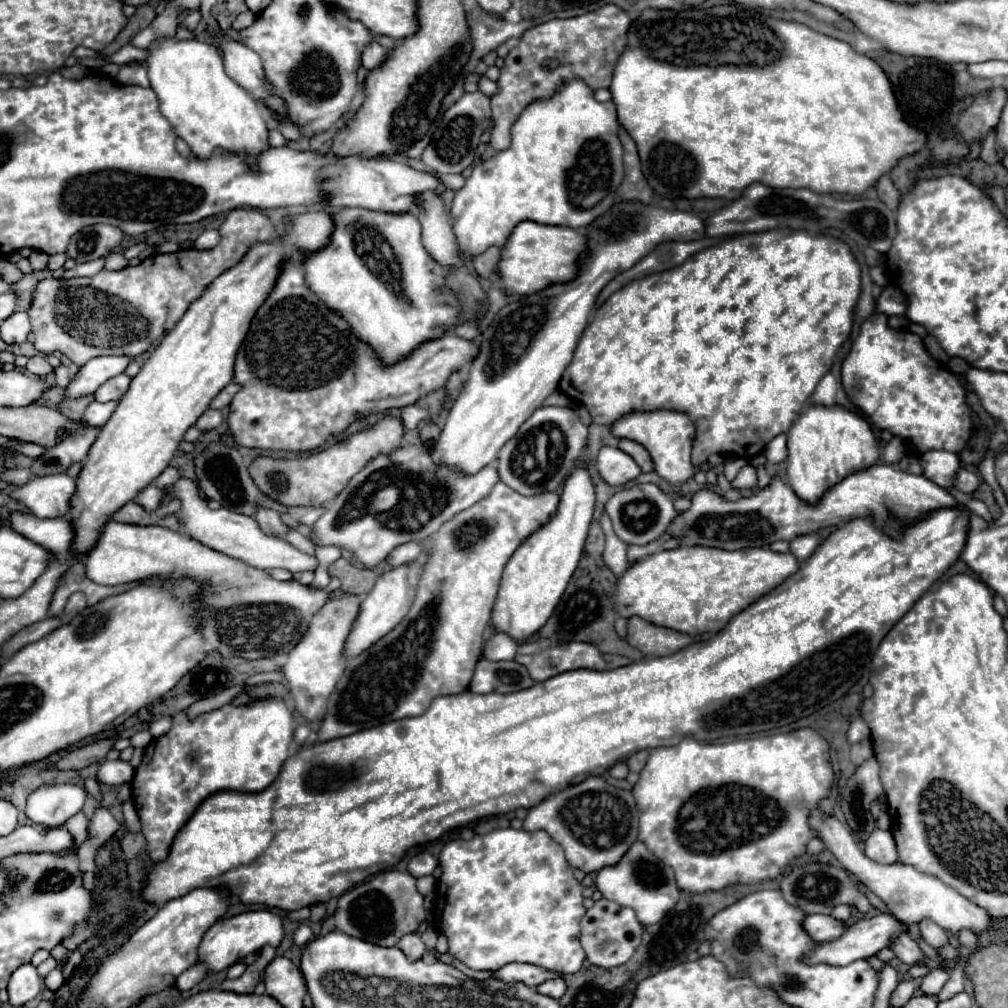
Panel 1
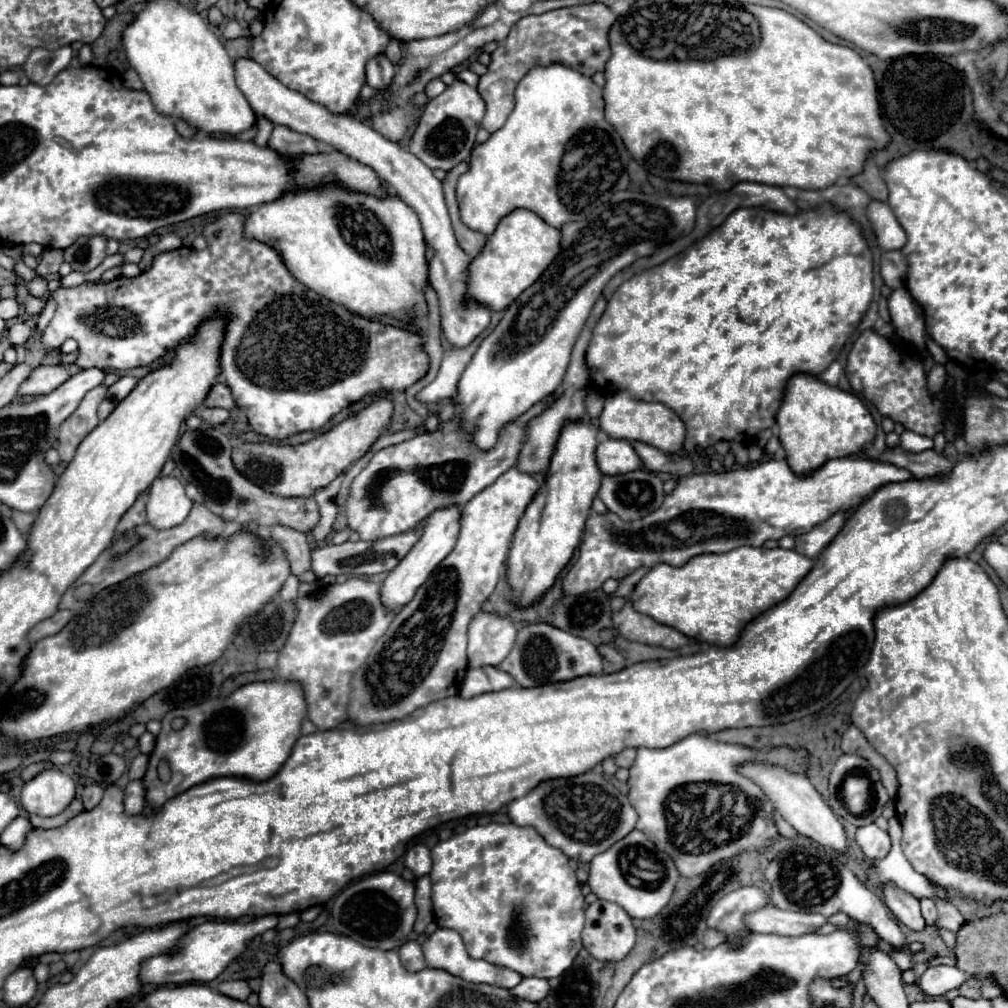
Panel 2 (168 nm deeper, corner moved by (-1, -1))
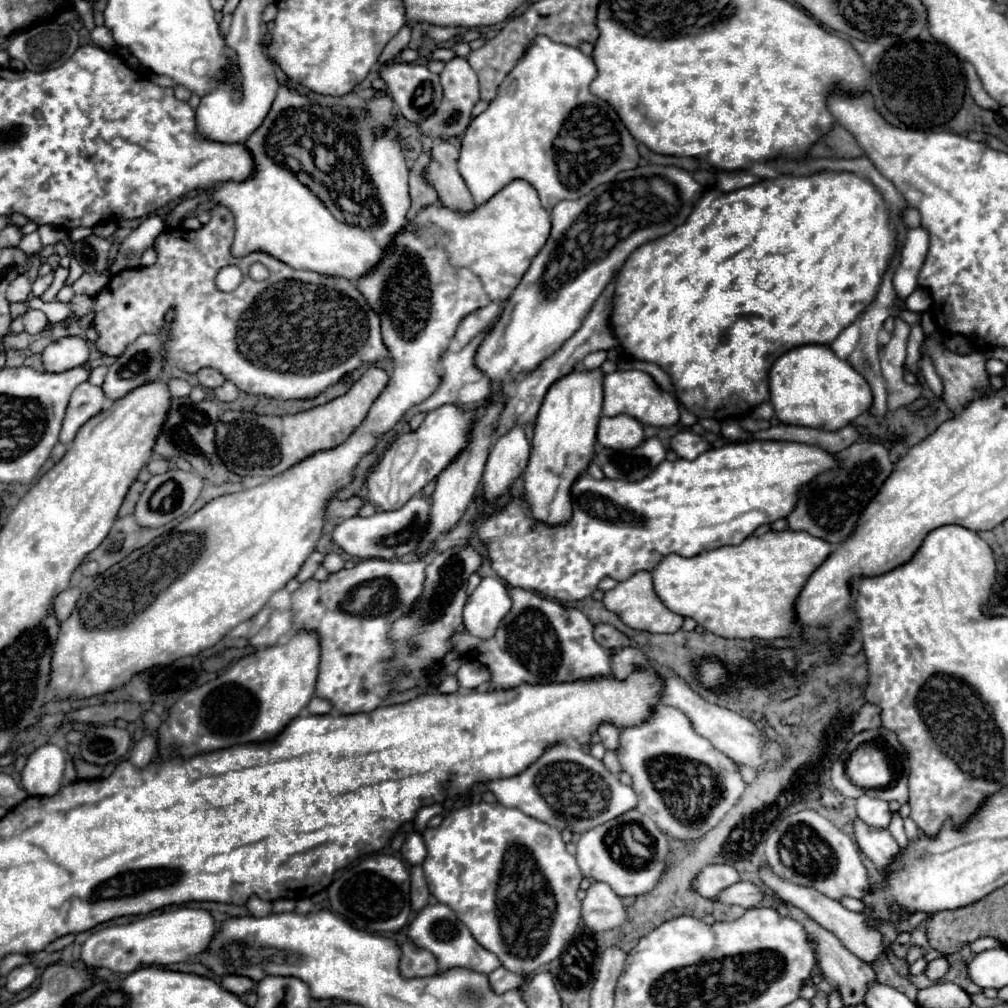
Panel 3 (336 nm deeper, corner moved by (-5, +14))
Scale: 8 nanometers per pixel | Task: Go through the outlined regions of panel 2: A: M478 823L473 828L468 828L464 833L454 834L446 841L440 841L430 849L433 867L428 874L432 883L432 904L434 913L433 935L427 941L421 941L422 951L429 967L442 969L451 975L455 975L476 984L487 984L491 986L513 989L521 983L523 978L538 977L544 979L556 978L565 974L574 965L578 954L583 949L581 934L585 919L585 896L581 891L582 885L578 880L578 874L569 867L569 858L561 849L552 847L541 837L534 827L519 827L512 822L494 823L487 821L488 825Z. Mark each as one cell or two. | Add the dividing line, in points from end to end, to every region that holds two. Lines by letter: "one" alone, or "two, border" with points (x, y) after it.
A: two, border (435, 928), (452, 928), (460, 936), (472, 958), (506, 966), (516, 970), (523, 977)

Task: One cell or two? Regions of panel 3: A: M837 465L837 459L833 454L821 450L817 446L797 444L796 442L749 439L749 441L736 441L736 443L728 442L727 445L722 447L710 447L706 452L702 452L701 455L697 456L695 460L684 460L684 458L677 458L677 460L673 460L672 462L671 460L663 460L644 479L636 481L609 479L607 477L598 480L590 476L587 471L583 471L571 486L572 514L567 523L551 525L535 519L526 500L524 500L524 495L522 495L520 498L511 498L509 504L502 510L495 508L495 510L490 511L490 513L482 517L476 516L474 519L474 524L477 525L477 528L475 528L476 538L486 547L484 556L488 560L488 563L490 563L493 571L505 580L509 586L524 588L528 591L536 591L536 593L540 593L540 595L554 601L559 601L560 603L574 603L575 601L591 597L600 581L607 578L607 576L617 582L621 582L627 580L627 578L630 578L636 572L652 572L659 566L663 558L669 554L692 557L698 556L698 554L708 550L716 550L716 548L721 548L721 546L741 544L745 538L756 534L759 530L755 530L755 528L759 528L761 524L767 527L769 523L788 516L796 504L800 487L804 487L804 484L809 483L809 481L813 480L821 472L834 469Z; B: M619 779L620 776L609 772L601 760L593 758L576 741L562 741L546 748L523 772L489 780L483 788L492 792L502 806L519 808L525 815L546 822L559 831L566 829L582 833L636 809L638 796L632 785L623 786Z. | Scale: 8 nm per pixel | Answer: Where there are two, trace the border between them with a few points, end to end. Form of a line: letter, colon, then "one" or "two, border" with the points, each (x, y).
A: one
B: one

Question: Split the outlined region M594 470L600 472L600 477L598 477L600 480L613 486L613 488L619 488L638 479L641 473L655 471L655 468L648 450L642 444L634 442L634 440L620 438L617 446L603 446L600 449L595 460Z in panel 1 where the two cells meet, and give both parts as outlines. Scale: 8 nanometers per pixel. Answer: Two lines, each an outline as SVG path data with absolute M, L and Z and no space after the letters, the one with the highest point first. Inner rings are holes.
M620 438L617 447L635 459L636 464L638 464L638 466L641 468L641 473L651 473L655 471L654 462L650 457L648 450L646 450L642 444L634 442L634 440Z
M603 446L600 449L594 470L600 472L600 480L613 488L629 485L641 474L635 459L617 446Z

